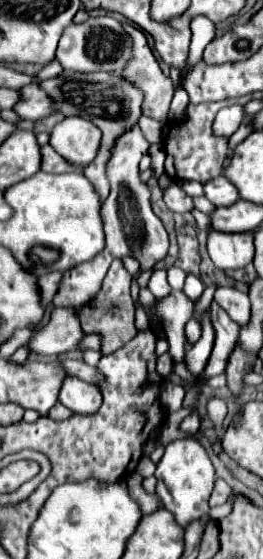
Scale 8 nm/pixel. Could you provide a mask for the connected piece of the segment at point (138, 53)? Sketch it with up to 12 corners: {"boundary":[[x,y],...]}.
{"boundary":[[129,23],[133,57],[119,77],[143,93],[141,111],[165,119],[173,81],[159,69],[143,31]]}

